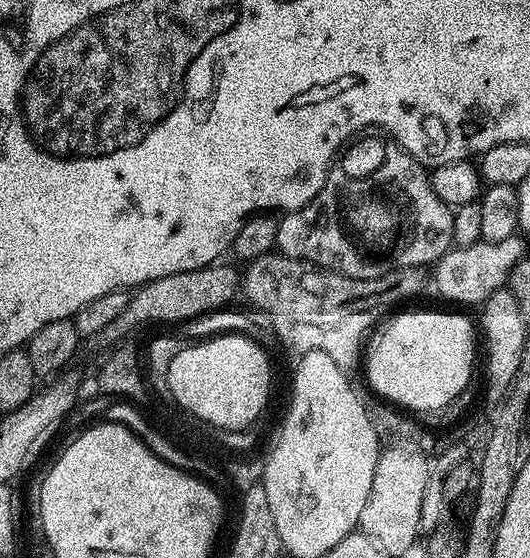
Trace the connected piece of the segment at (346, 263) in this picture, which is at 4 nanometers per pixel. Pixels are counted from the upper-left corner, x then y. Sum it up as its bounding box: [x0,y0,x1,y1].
[277,132,454,278]

